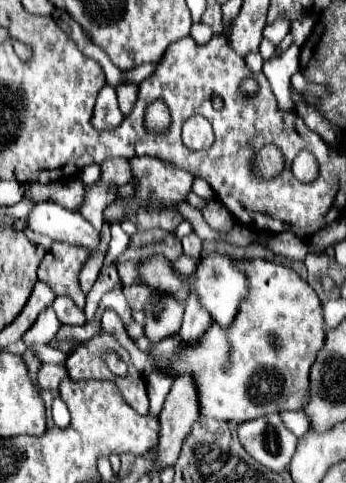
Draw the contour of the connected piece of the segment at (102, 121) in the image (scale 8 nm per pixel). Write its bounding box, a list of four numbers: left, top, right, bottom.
[91,84,125,130]

